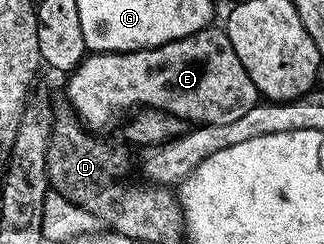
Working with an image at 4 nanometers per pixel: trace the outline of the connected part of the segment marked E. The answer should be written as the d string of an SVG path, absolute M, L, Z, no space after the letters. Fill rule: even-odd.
M208 26L197 34L162 44L159 48L142 48L136 52L92 52L84 56L79 65L66 77L67 100L76 112L78 123L88 133L103 134L119 120L126 108L142 110L157 108L177 118L200 124L221 124L241 118L260 99L259 91L253 86L253 78L241 66L233 42L229 42L222 27Z

